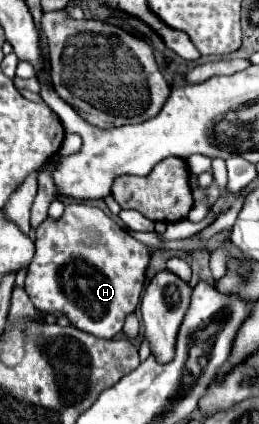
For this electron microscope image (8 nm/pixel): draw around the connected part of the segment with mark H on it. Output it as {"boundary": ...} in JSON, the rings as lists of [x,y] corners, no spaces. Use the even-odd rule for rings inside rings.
{"boundary":[[[69,203],[65,205],[65,211],[59,219],[47,217],[35,231],[35,245],[37,253],[27,269],[25,277],[25,291],[33,305],[45,313],[59,315],[63,313],[69,317],[71,325],[75,325],[81,331],[87,331],[101,339],[111,339],[123,329],[125,315],[133,313],[145,281],[145,269],[149,263],[149,253],[157,249],[195,251],[198,248],[197,238],[192,237],[167,241],[160,247],[147,247],[133,239],[121,225],[117,225],[111,217],[107,217],[99,207],[91,207],[87,203]]]}

